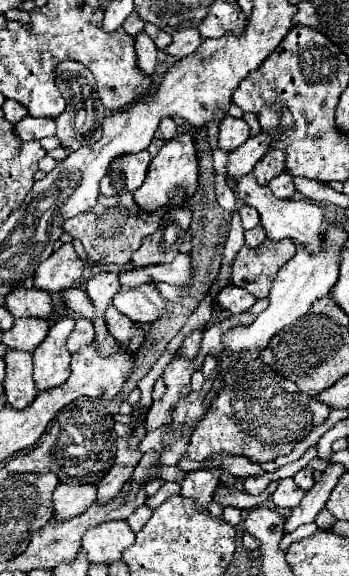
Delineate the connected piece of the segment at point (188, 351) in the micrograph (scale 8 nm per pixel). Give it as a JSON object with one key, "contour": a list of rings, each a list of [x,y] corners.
{"contour":[[[196,329],[188,339],[184,339],[184,343],[182,343],[182,347],[176,351],[176,355],[184,355],[184,357],[188,357],[188,359],[192,359],[196,353],[198,353],[198,347],[200,347],[200,339],[202,339],[202,335],[200,335],[200,329]]]}

